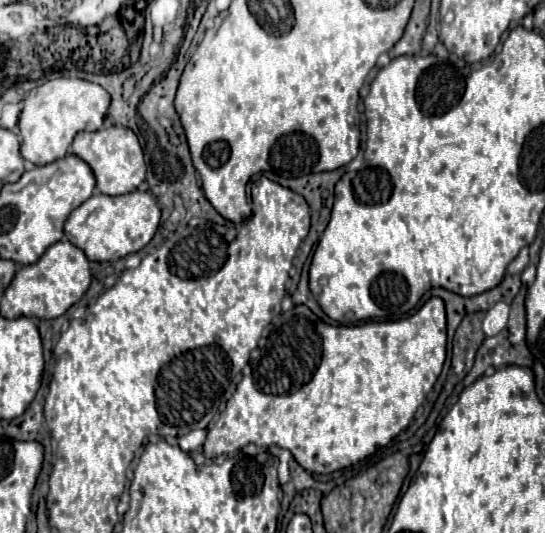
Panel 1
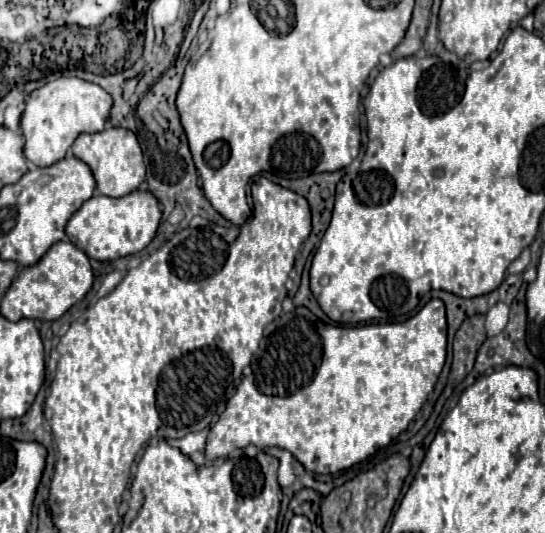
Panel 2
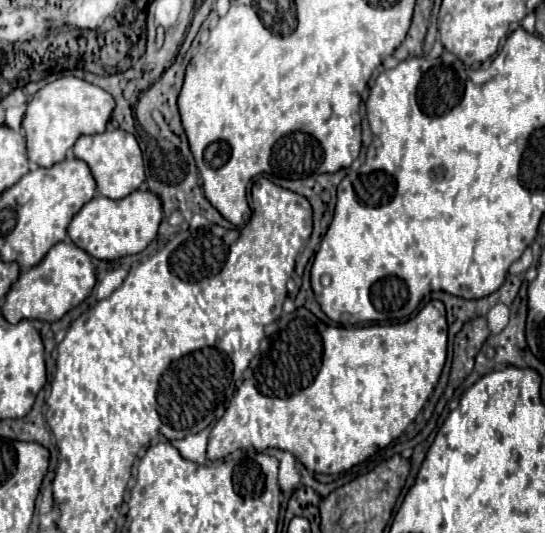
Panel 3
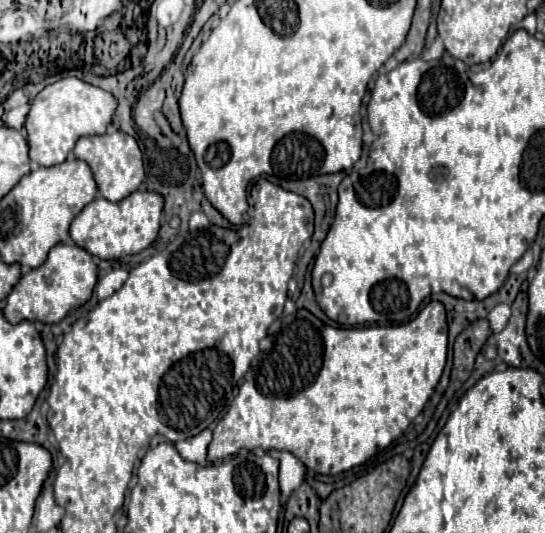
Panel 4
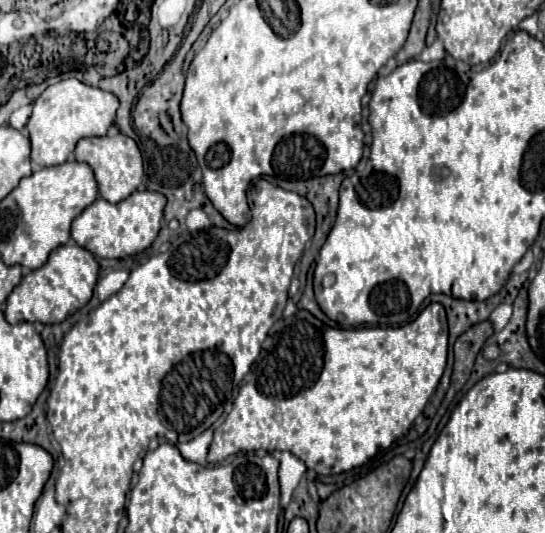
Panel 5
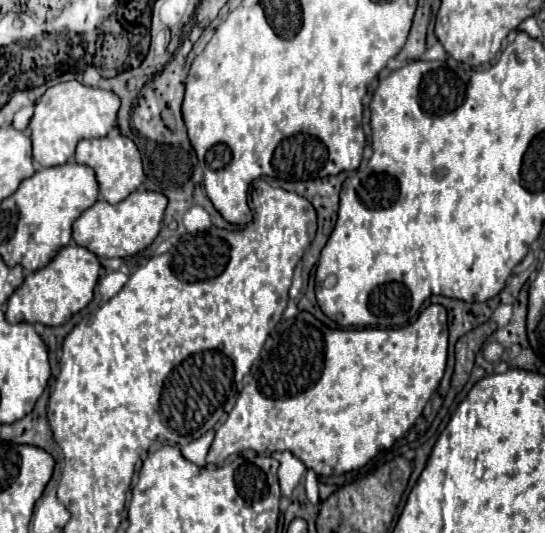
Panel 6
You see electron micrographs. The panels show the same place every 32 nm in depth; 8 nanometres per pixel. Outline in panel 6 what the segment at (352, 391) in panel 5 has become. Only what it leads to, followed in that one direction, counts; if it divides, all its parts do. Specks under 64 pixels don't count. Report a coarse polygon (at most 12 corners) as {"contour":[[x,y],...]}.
{"contour":[[447,312],[270,334],[206,462],[358,470],[444,376]]}

